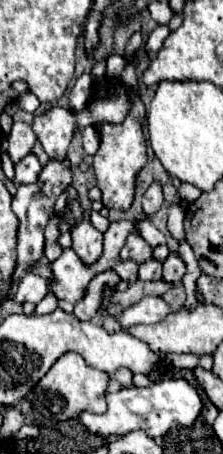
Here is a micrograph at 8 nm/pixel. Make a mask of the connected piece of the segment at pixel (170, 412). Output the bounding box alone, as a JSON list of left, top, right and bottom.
[79,380,201,438]

